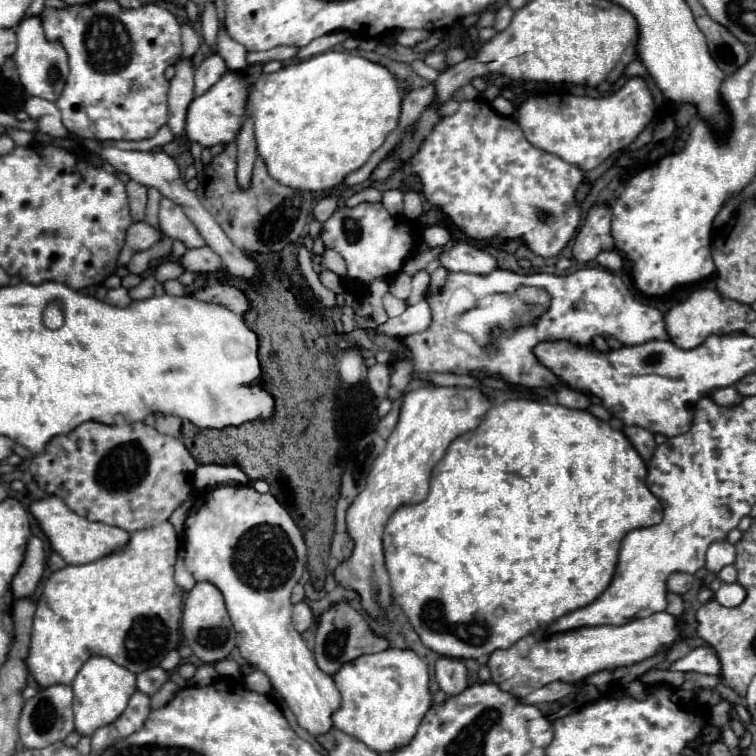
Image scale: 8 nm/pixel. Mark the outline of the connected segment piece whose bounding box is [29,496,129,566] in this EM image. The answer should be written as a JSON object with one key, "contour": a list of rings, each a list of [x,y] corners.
{"contour":[[[47,496],[41,500],[35,500],[29,506],[33,518],[39,522],[41,530],[45,532],[45,536],[49,538],[51,548],[67,562],[67,564],[89,564],[95,562],[97,558],[103,558],[105,554],[111,554],[113,550],[121,550],[121,546],[125,546],[125,542],[129,540],[129,532],[115,528],[115,526],[107,526],[107,524],[97,524],[97,522],[89,522],[83,516],[77,516],[75,512],[71,512],[65,502],[61,502],[61,498],[57,496]]]}

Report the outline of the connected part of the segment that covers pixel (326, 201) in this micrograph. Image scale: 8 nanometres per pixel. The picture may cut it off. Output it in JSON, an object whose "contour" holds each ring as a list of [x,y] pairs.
{"contour":[[[327,196],[327,198],[323,198],[323,200],[317,202],[317,206],[313,210],[313,216],[319,222],[325,222],[337,210],[337,206],[339,206],[339,198],[337,196]]]}

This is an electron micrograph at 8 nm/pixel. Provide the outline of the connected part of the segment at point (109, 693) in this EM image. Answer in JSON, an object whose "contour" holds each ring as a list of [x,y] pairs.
{"contour":[[[91,656],[83,664],[71,686],[73,686],[75,730],[83,736],[91,736],[93,730],[107,726],[109,722],[115,722],[121,716],[121,710],[125,710],[125,702],[129,702],[129,694],[137,690],[135,674],[105,656]]]}

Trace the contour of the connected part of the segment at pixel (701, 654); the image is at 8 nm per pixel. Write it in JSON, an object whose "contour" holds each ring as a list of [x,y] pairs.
{"contour":[[[699,646],[691,650],[685,658],[677,660],[671,670],[681,670],[681,672],[697,672],[697,674],[711,674],[717,676],[721,670],[717,652],[711,646]]]}

